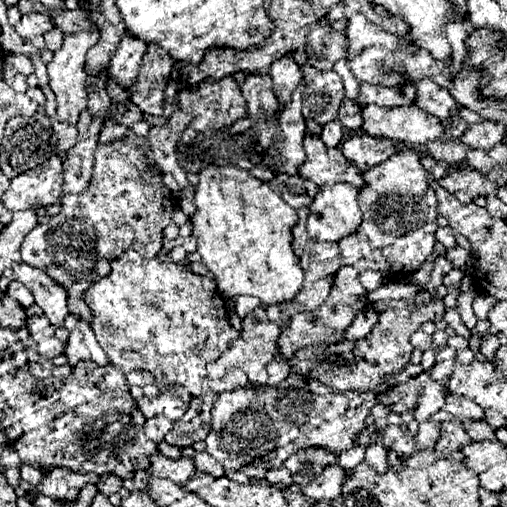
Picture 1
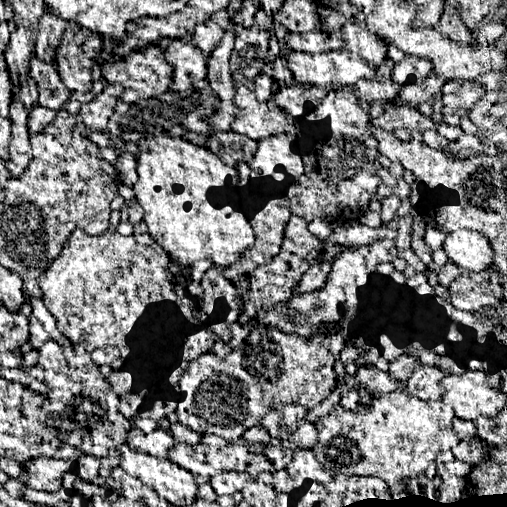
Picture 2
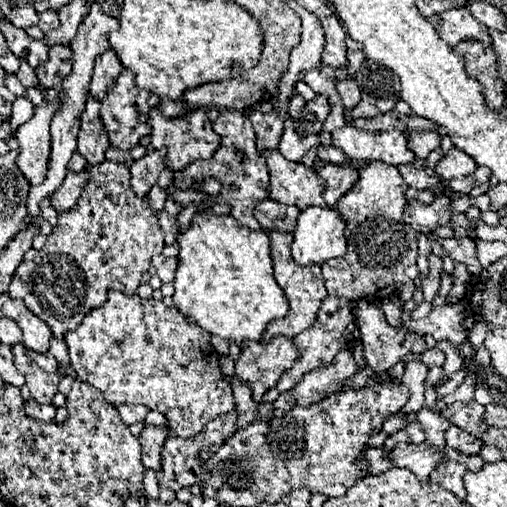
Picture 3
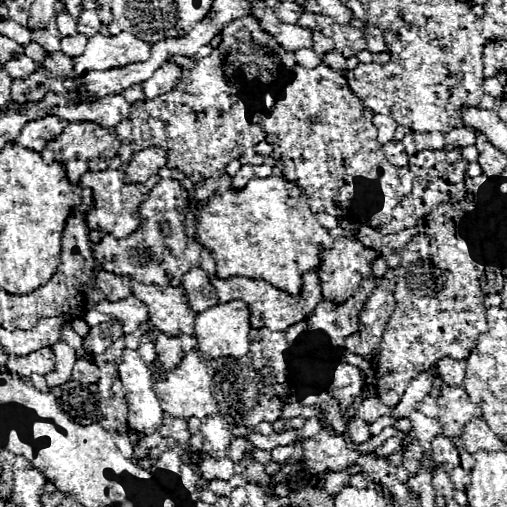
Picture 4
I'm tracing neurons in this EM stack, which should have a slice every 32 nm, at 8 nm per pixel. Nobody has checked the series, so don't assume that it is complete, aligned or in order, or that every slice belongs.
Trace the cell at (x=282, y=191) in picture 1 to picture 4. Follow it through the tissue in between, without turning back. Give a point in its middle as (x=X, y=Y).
(x=199, y=294)

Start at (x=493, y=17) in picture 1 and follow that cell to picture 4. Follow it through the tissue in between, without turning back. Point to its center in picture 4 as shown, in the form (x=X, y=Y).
(x=28, y=482)

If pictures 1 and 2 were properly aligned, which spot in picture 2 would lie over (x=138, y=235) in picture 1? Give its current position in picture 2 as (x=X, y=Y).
(x=83, y=214)

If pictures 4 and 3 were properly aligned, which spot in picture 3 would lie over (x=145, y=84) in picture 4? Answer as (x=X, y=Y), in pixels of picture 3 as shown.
(x=68, y=179)

